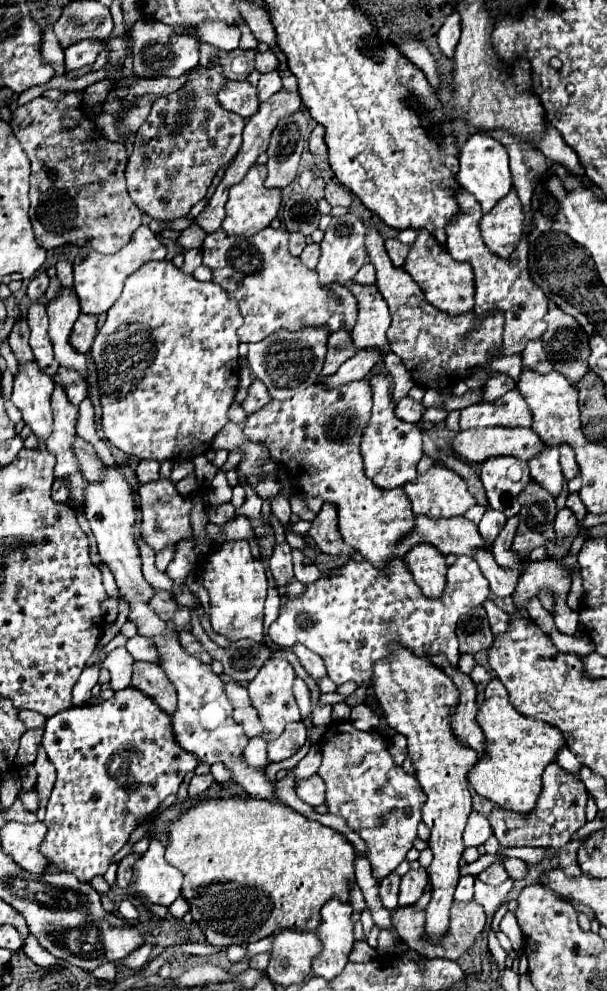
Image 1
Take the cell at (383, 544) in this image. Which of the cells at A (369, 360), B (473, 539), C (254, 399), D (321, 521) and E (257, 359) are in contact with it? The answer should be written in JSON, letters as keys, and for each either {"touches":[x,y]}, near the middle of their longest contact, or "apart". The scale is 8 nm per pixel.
{"A":{"touches":[340,384]},"B":{"touches":[403,536]},"C":{"touches":[260,408]},"D":{"touches":[337,524]},"E":{"touches":[294,394]}}

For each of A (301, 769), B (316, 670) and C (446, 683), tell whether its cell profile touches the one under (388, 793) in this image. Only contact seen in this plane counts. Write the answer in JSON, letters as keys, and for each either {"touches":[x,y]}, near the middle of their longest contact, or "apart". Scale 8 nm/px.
{"A":{"touches":[320,757]},"B":"apart","C":{"touches":[424,797]}}

